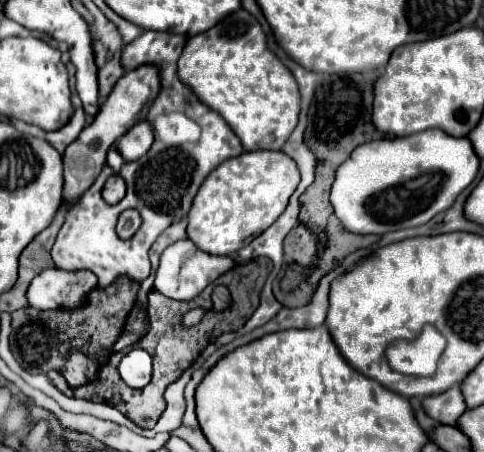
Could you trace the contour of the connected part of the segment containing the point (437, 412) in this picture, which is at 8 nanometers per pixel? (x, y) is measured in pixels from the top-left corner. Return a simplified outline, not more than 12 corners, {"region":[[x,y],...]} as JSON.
{"region":[[460,388],[424,398],[422,408],[440,424],[456,424],[466,410]]}

